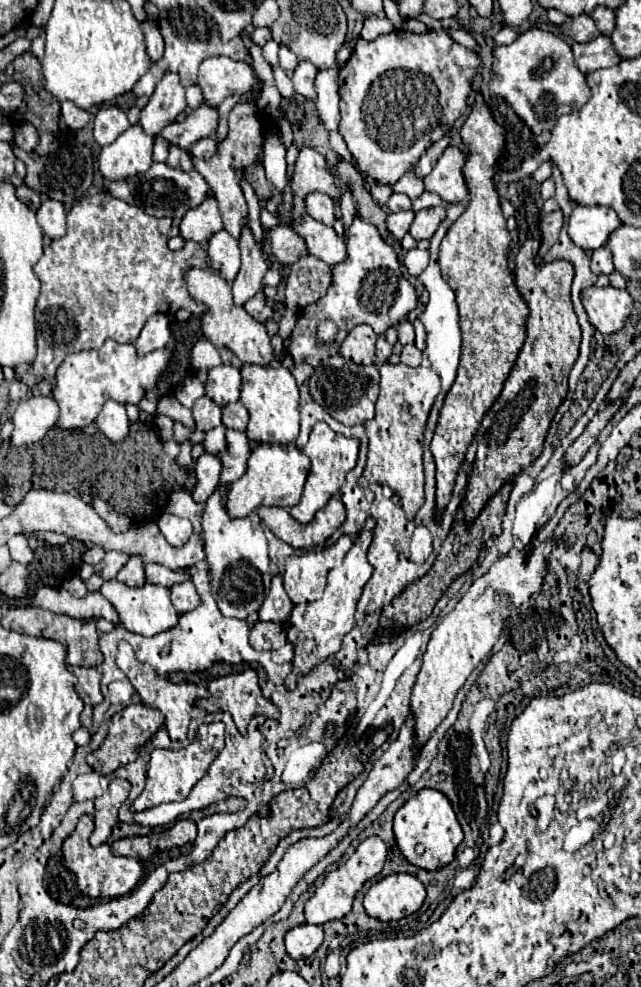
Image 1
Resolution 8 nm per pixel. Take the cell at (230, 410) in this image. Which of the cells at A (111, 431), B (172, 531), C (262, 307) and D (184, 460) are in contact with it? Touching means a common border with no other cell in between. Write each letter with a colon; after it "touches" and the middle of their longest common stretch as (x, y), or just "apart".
A: apart
B: apart
C: apart
D: apart

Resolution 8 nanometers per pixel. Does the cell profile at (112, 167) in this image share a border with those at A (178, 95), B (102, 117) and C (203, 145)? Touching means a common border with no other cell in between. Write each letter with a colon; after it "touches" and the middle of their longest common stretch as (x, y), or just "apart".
A: touches (144, 130)
B: touches (116, 139)
C: apart

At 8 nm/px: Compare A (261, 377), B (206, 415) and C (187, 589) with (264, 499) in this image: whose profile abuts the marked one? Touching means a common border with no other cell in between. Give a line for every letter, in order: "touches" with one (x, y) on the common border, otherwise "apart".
A: touches (273, 443)
B: apart
C: apart

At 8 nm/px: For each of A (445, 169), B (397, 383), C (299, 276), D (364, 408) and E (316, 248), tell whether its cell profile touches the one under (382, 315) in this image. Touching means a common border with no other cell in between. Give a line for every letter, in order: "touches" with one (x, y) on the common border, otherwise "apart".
A: apart
B: apart
C: touches (322, 295)
D: touches (321, 360)
E: touches (346, 259)

